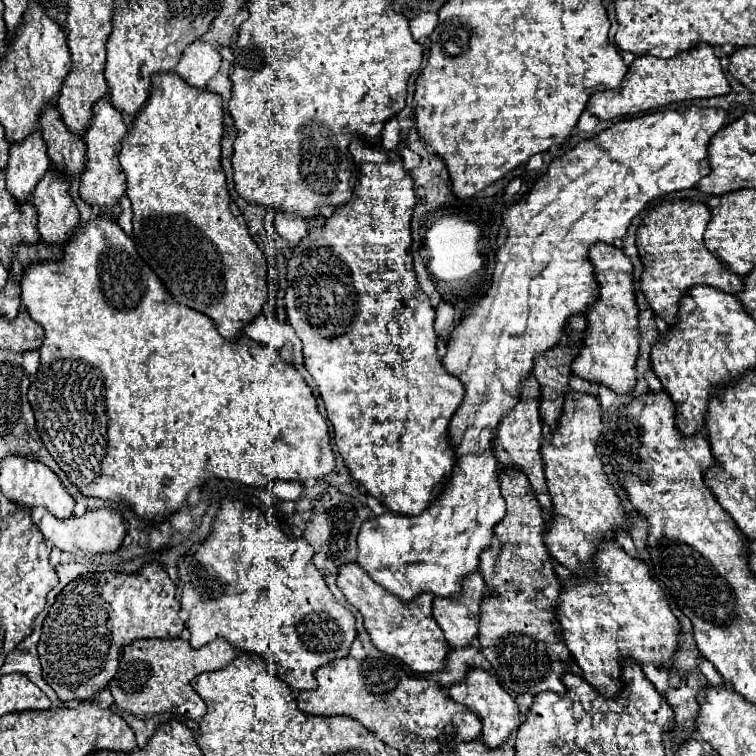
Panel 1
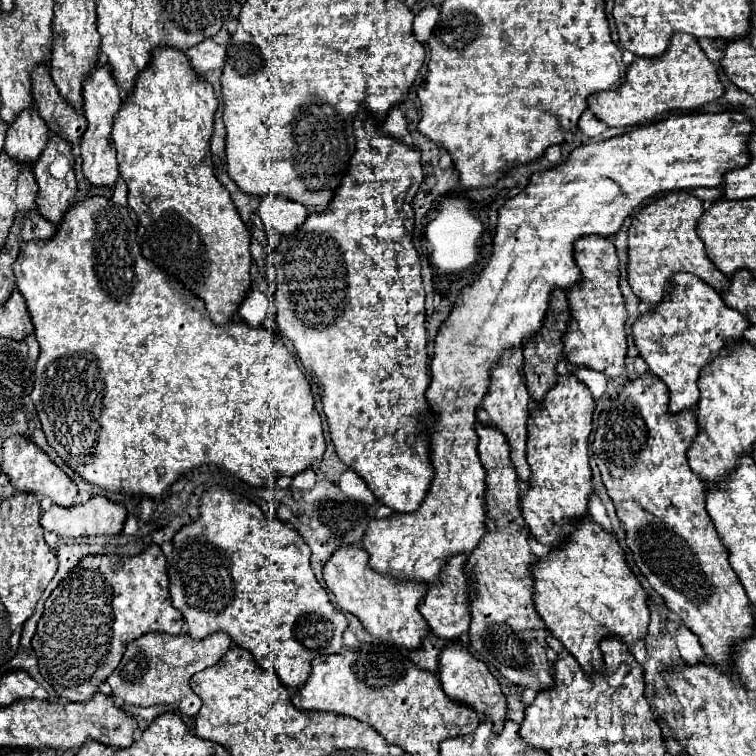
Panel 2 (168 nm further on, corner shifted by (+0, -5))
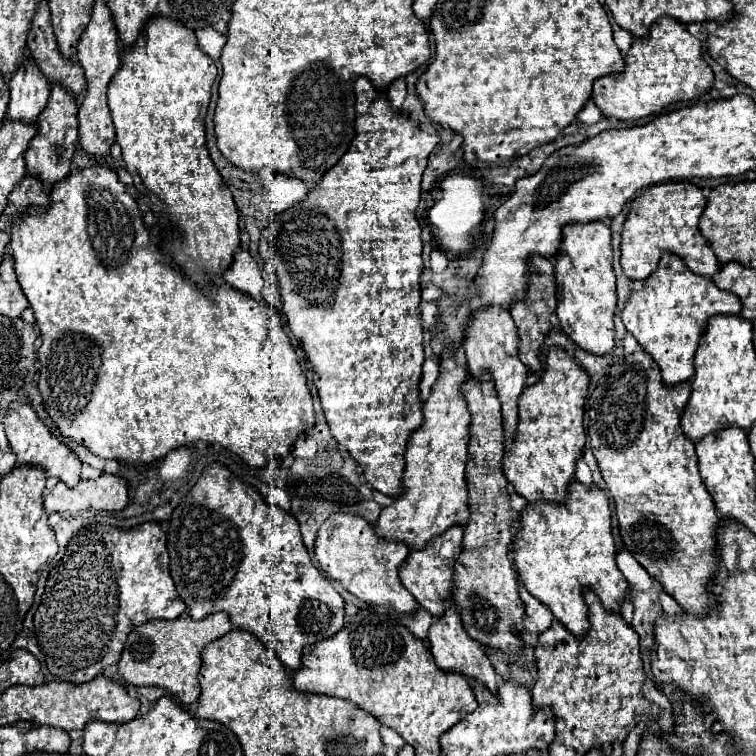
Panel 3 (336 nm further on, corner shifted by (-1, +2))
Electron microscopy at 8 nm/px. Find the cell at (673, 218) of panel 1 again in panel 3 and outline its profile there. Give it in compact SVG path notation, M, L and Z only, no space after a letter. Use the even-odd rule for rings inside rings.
M684 181L684 183L664 183L646 189L632 201L630 213L622 231L622 269L632 281L644 281L654 273L664 251L676 253L696 275L712 277L720 271L720 263L706 239L700 235L698 219L706 207L702 189Z

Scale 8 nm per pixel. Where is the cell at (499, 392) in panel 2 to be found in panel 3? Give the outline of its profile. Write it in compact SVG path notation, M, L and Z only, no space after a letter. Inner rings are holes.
M480 309L474 313L474 317L468 321L468 329L464 335L464 349L466 359L470 367L470 375L474 379L480 379L484 373L492 377L494 389L498 393L498 399L502 403L502 419L504 419L504 431L506 435L514 437L518 427L518 397L526 387L528 369L518 359L518 327L512 321L510 313L506 309Z

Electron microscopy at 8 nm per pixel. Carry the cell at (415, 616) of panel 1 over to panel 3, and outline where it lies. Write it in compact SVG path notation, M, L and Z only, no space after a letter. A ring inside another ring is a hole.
M356 515L328 517L316 537L316 559L330 579L336 579L360 601L376 607L392 607L400 615L412 615L418 609L416 599L400 583L400 565L406 561L408 553L410 549L406 545L376 537L370 523Z

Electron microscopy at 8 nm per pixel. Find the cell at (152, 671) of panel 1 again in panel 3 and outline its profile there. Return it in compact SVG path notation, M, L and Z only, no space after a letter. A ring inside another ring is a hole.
M212 613L204 621L192 621L190 617L178 617L172 621L150 621L138 625L128 635L122 659L118 663L118 675L124 683L134 687L160 687L172 693L174 699L184 705L192 705L200 697L198 669L202 665L200 653L206 645L226 635L232 629L230 617L226 613Z

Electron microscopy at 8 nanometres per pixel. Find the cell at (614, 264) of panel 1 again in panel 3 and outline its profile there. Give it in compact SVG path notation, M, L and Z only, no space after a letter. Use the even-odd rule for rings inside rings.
M574 223L564 227L562 249L556 257L556 295L560 329L580 349L592 355L610 355L616 347L616 277L612 271L612 245L606 223Z

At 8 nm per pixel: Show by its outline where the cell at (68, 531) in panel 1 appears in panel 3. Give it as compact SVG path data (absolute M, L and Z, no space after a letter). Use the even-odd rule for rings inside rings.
M100 475L96 481L82 481L82 485L66 487L56 483L44 497L46 513L74 515L86 509L96 511L122 511L128 505L128 487L122 477Z

